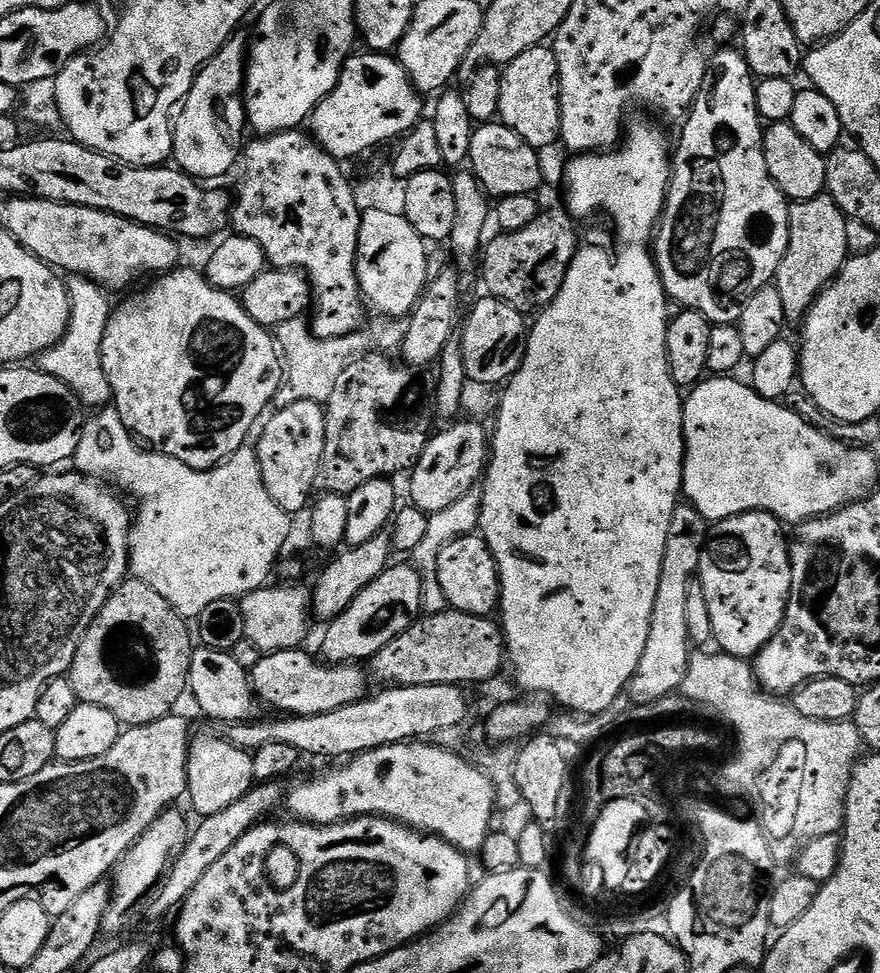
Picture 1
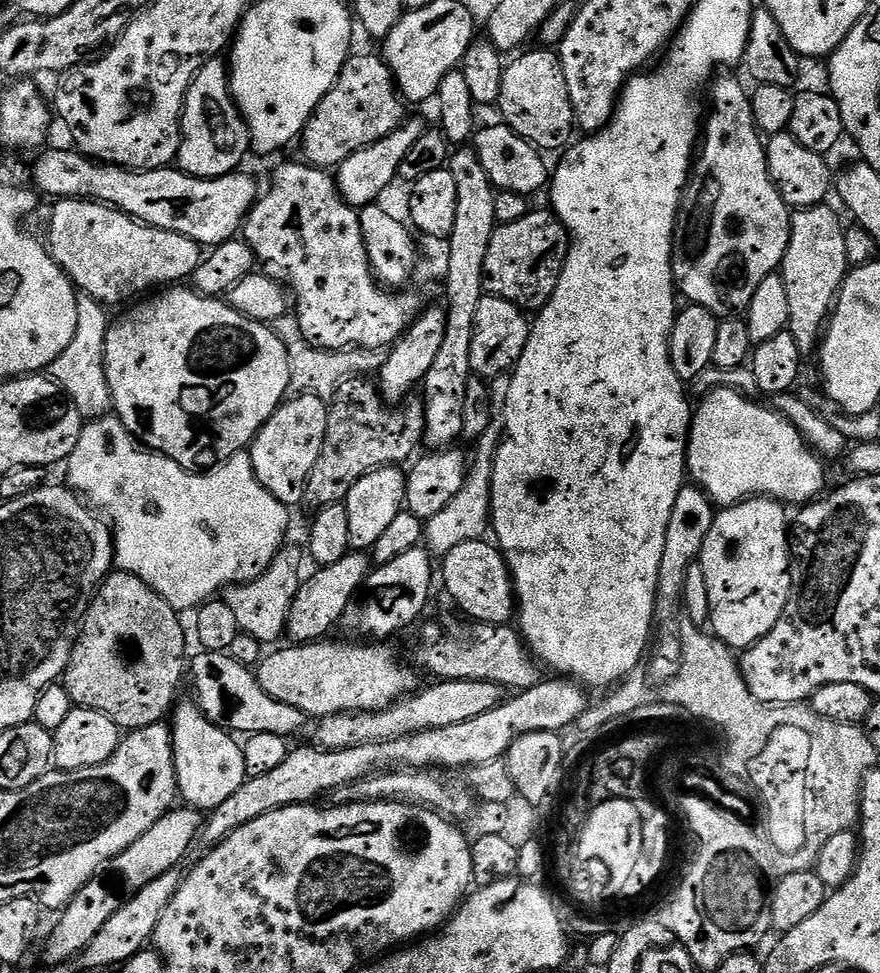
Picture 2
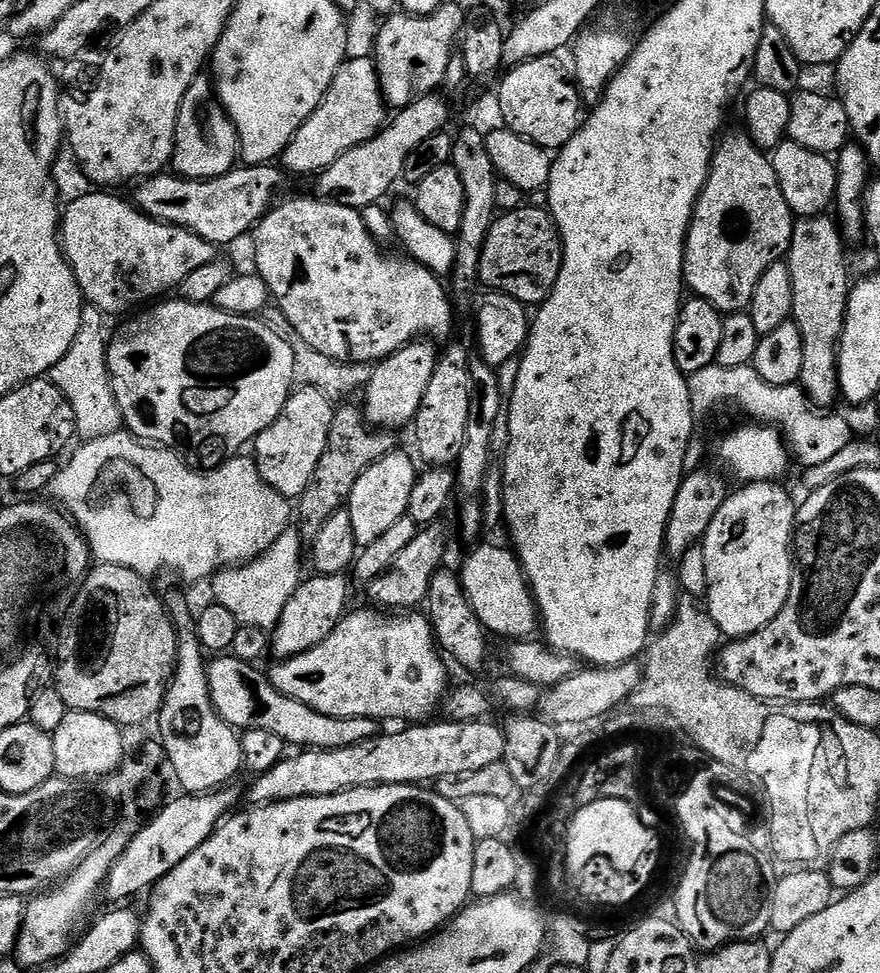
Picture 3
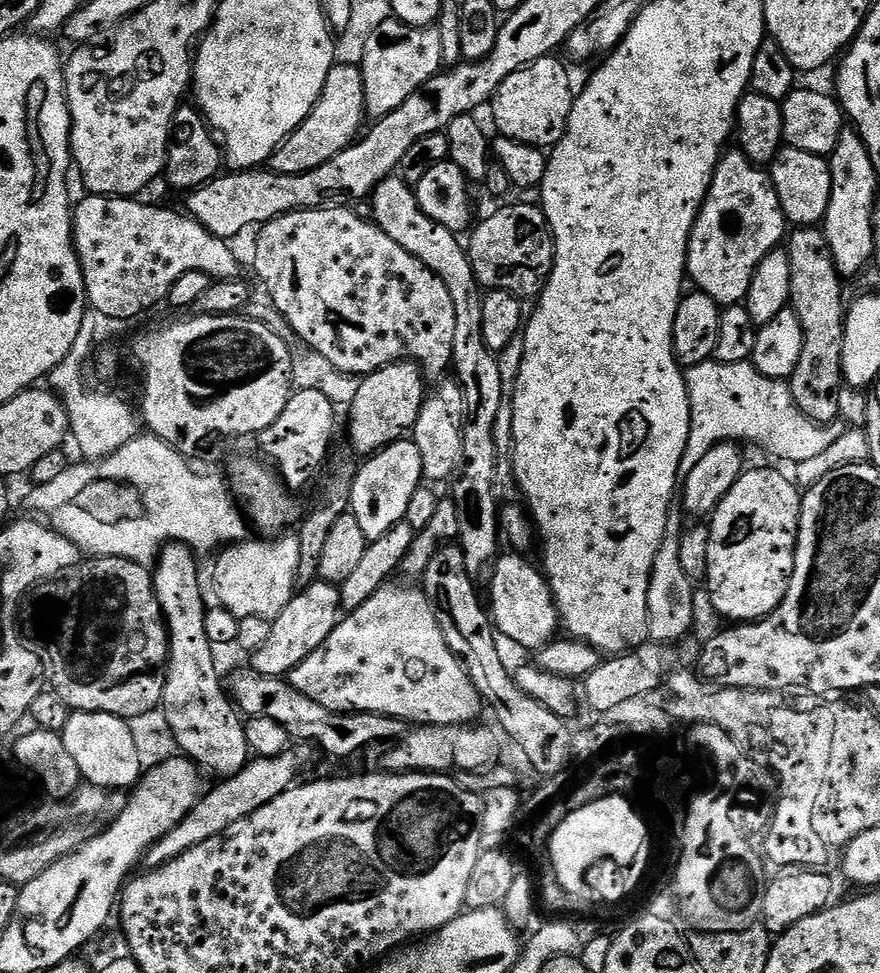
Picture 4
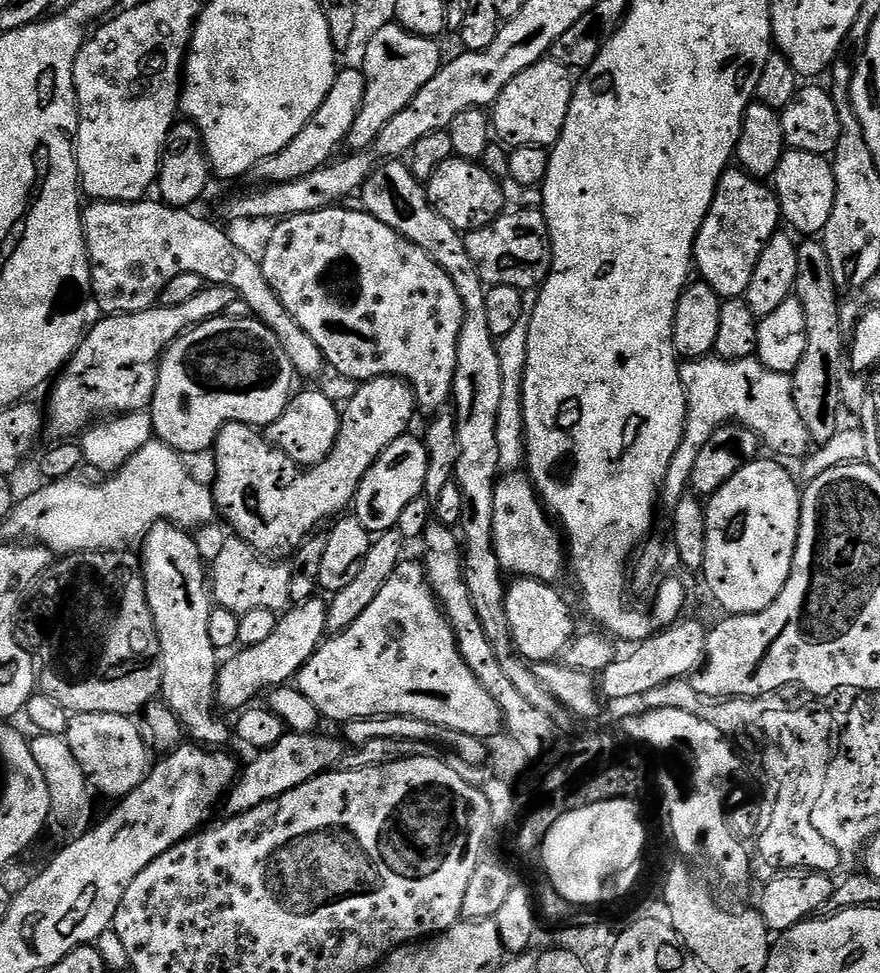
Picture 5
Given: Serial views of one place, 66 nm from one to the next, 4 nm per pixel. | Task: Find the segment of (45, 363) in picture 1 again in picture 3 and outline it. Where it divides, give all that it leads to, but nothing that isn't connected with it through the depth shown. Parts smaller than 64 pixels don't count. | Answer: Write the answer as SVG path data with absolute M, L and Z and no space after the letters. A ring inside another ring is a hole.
M85 307L82 322L78 326L78 334L66 350L66 354L52 368L50 379L62 390L62 394L70 402L74 410L77 433L84 440L96 440L100 436L108 436L119 432L122 428L120 407L114 398L112 380L108 376L108 342L104 336L106 317L97 308Z

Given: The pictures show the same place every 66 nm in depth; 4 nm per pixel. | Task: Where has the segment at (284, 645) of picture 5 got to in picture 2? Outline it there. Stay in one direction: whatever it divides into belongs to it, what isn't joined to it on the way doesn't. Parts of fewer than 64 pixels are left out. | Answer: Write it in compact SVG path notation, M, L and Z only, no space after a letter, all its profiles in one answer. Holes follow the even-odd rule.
M350 550L342 558L338 558L338 562L325 564L315 570L317 572L309 580L307 578L301 583L296 600L288 611L286 632L288 636L293 636L296 644L323 641L327 637L324 635L339 620L341 623L345 619L346 613L353 607L358 593L363 589L364 581L368 578L370 560L363 551Z

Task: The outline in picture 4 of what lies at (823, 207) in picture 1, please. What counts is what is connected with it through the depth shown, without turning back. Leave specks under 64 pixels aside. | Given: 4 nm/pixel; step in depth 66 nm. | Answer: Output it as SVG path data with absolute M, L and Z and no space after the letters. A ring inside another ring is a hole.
M800 226L795 229L796 232L787 237L786 251L790 258L790 307L795 312L798 322L802 322L802 358L798 358L798 366L794 370L790 385L793 392L794 402L800 407L802 414L806 419L810 419L813 423L818 425L835 424L841 419L840 417L840 388L845 387L844 383L844 367L842 366L842 354L844 353L844 321L846 319L846 300L844 304L844 288L842 285L842 278L838 274L838 270L834 266L834 258L830 246L826 242L823 231L816 226Z

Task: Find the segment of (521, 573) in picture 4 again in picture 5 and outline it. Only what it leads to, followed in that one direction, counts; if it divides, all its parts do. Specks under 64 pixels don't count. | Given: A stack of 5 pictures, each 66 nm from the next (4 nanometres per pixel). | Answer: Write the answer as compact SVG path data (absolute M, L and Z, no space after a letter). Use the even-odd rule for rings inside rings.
M527 578L513 579L507 585L504 605L515 651L532 664L556 660L568 647L572 637L577 635L578 628L572 621L572 612L560 597L559 590L551 583Z

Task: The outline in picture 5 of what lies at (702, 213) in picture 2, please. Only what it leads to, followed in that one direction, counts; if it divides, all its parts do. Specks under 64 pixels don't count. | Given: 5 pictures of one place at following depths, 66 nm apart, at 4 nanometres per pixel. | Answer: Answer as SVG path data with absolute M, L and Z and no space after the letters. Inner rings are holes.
M729 167L718 182L714 202L698 230L694 268L697 273L700 271L699 279L712 287L722 298L743 297L750 286L754 266L758 266L758 258L762 258L762 250L766 250L766 242L770 242L770 238L776 235L781 224L780 201L776 199L775 191L767 183L749 176L739 167Z

